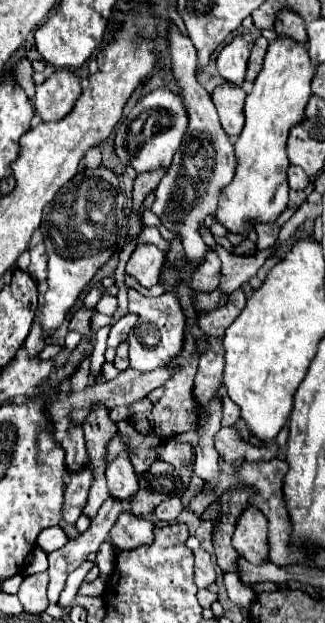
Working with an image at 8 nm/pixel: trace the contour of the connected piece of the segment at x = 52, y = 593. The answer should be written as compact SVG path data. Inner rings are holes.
M109 497L99 513L95 515L95 518L91 520L89 529L79 535L77 539L71 539L65 547L49 553L49 587L47 587L47 597L49 597L49 603L57 603L59 599L59 593L63 591L63 585L65 585L65 579L67 575L77 569L89 553L97 553L99 545L109 539L109 529L113 527L117 515L121 513L119 511L119 499L115 497Z

